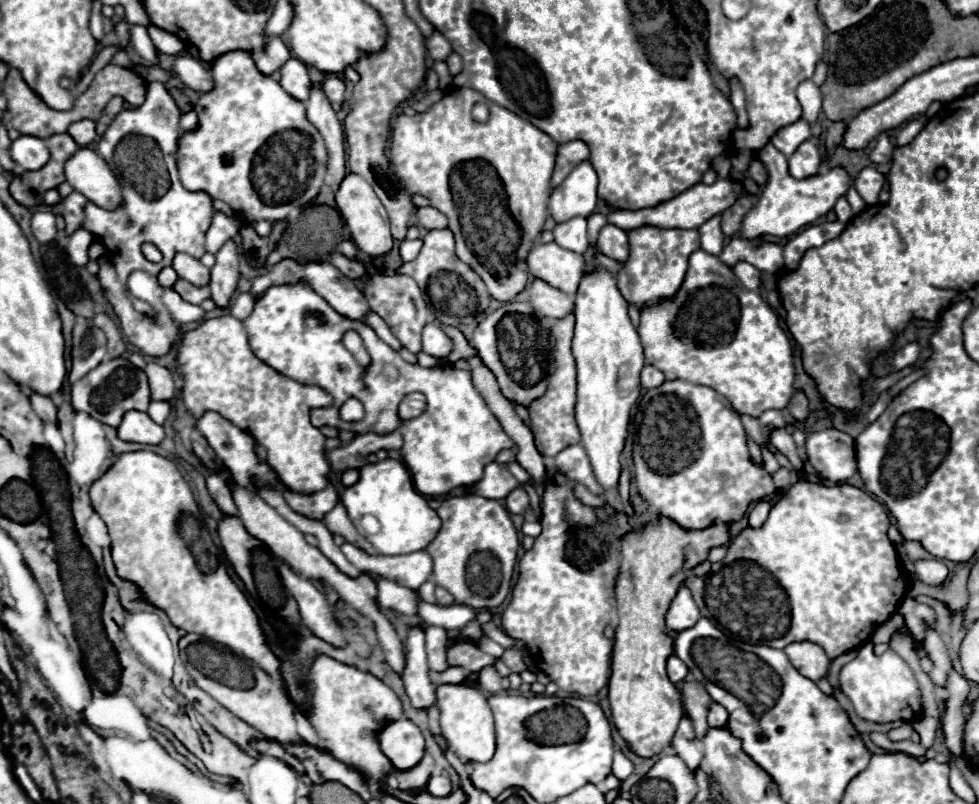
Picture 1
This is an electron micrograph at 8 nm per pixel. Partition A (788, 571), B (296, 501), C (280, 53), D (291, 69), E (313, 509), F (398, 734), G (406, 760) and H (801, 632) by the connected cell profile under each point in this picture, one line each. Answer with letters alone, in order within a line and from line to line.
A H
B E
C
D
F G

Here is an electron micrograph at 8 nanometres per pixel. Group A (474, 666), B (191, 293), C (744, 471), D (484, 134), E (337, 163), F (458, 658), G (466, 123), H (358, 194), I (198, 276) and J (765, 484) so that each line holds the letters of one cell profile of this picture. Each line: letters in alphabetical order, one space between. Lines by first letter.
A F
B
C J
D G
E
H
I

